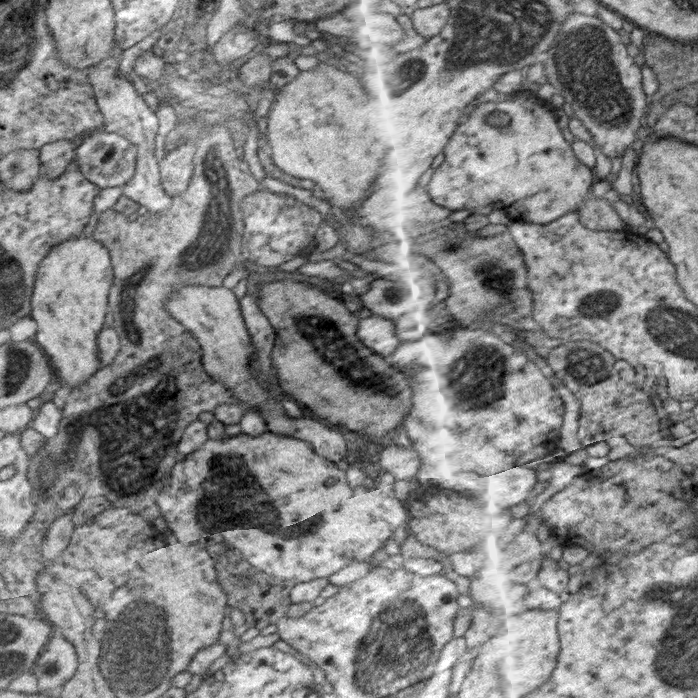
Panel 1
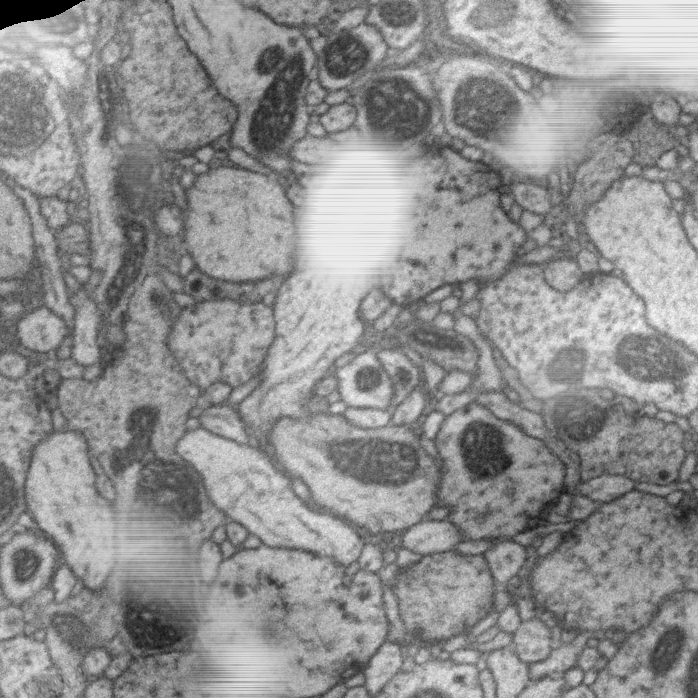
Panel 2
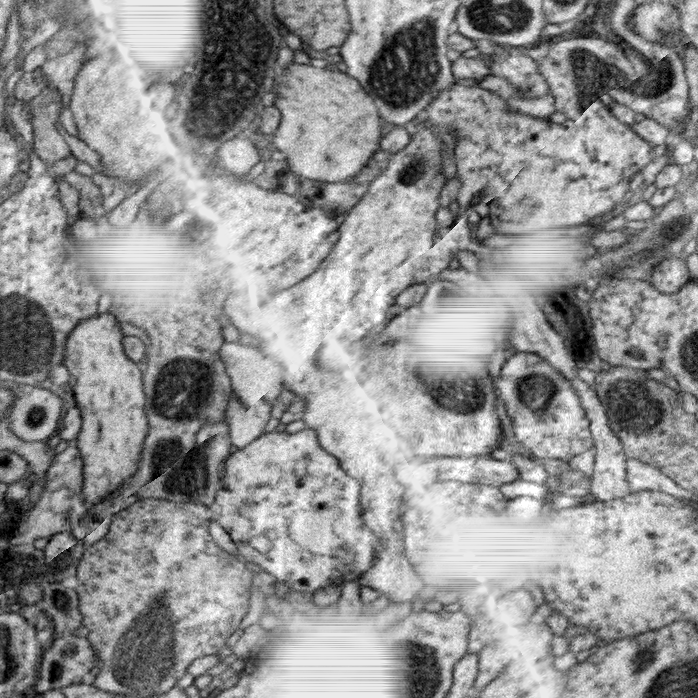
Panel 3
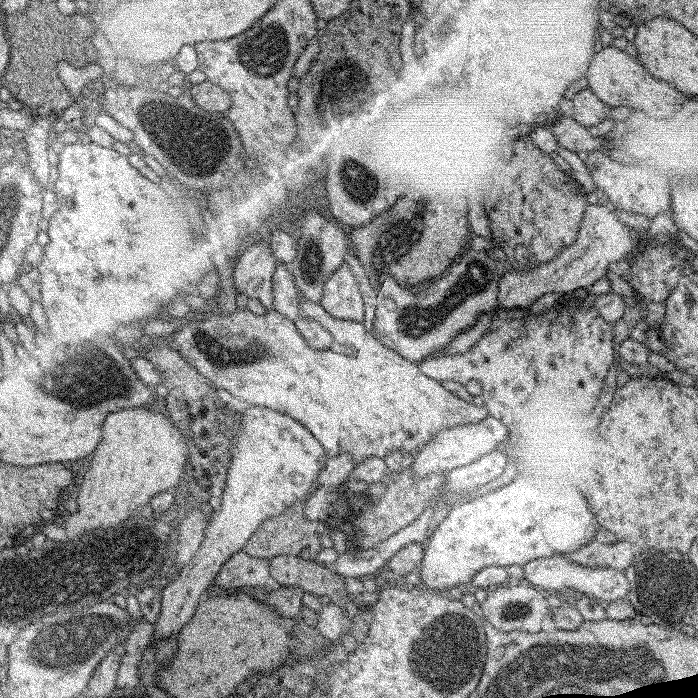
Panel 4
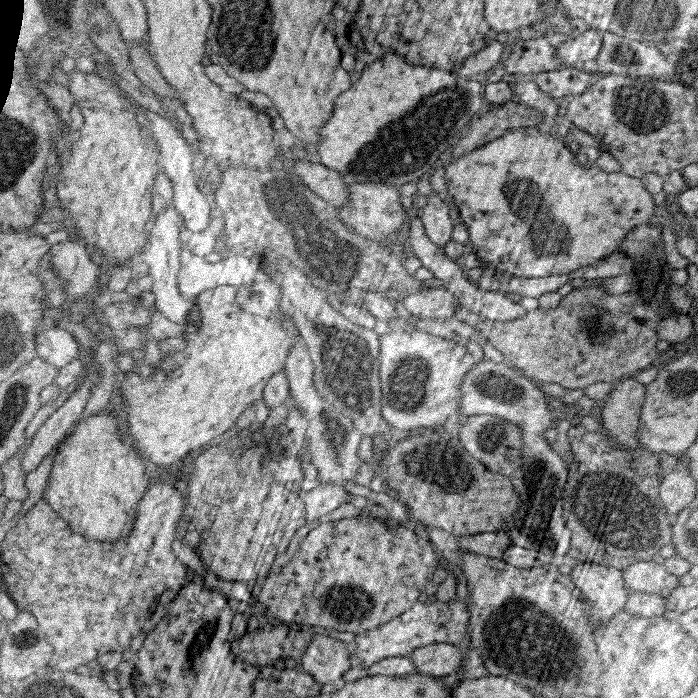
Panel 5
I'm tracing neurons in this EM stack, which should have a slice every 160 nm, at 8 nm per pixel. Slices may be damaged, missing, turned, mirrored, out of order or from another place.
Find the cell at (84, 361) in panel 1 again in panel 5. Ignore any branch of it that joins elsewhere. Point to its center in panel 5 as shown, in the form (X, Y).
(97, 480)

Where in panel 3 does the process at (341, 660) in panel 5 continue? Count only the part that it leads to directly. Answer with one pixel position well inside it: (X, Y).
(348, 428)

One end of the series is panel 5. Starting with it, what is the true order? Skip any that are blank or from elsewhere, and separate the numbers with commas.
5, 4, 3, 2, 1

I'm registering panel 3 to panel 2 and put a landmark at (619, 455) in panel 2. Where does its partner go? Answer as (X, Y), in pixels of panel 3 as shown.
(661, 450)

